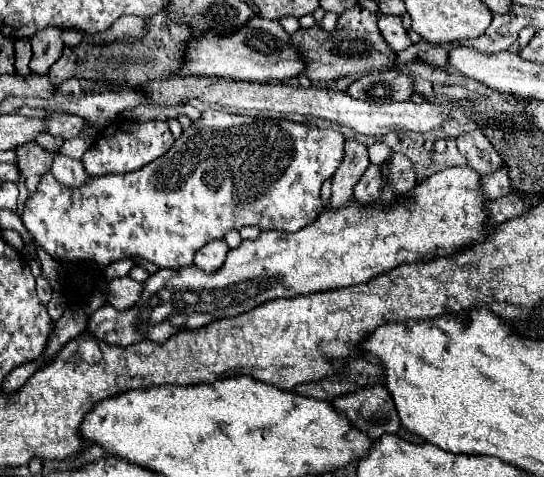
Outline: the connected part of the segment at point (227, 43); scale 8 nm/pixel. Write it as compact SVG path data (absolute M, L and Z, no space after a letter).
M252 17L246 27L228 37L216 37L206 33L202 37L192 37L184 57L184 75L202 77L228 77L244 81L288 81L304 73L304 59L300 51L292 45L292 37L284 31L278 21L266 21L262 17Z

